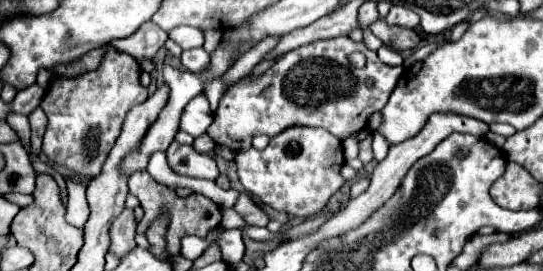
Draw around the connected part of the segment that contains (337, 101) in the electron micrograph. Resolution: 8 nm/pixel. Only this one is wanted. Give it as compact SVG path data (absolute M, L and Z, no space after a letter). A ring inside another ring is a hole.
M349 37L313 41L285 53L265 75L235 83L223 95L207 133L217 145L225 145L233 151L249 149L255 135L265 133L275 137L283 129L295 125L323 127L339 139L347 139L351 133L365 129L369 117L385 107L403 71L403 67L385 65L375 51L369 51L363 43L355 43ZM355 51L367 57L363 69L349 63L349 55ZM367 79L373 79L371 87Z

